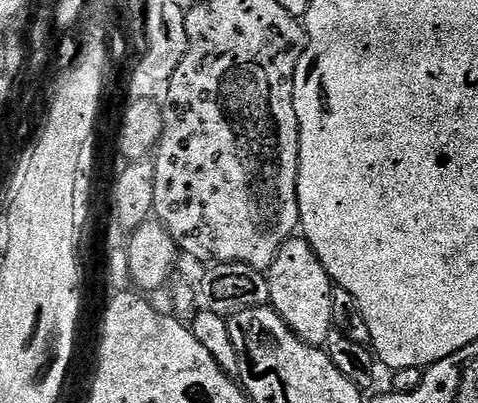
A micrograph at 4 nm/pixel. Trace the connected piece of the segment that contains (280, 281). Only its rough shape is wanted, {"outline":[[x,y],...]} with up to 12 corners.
{"outline":[[302,237],[266,272],[270,306],[291,332],[323,347],[333,284]]}

